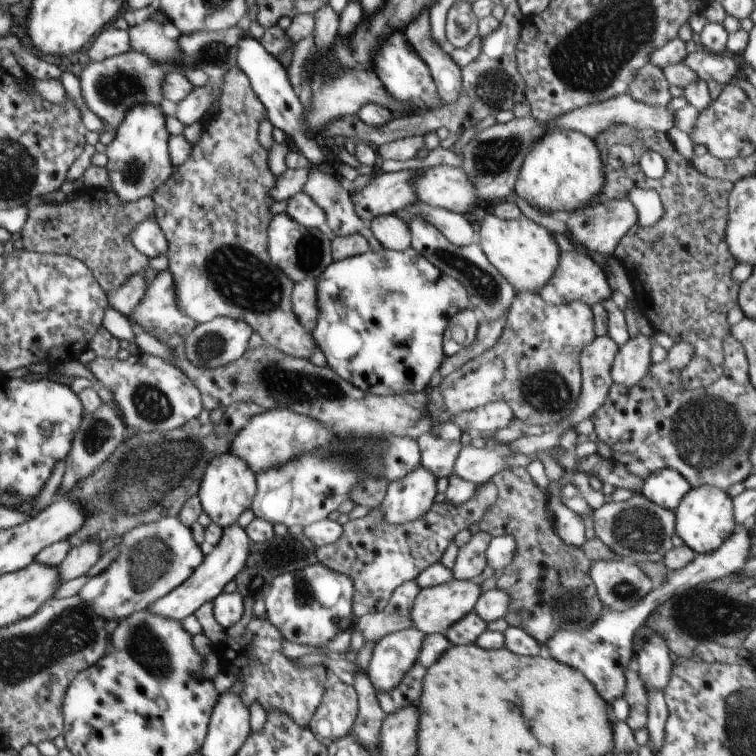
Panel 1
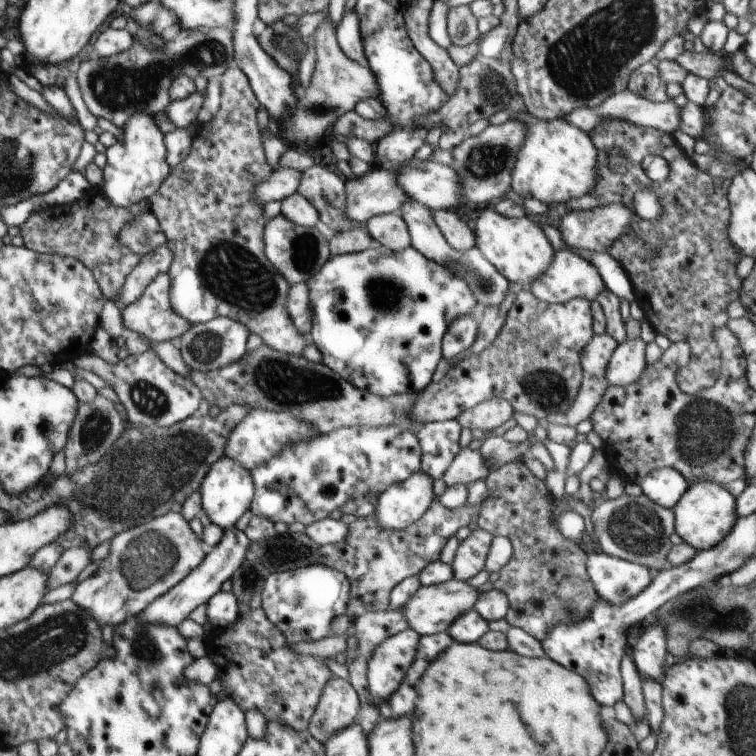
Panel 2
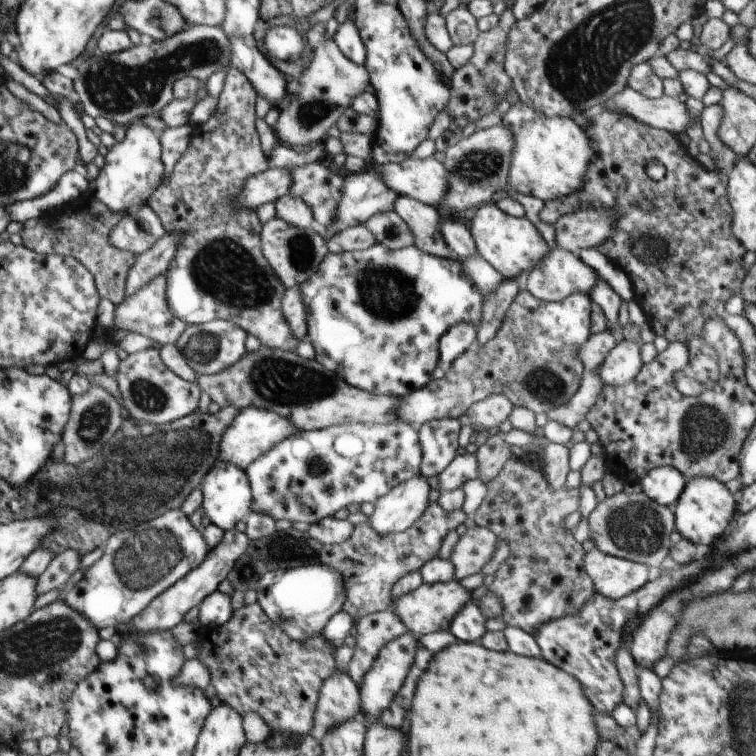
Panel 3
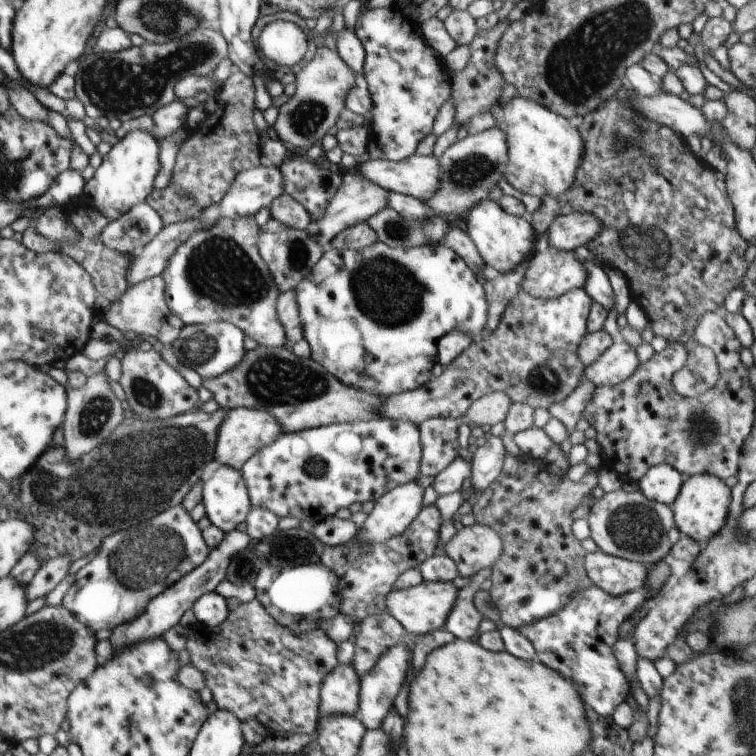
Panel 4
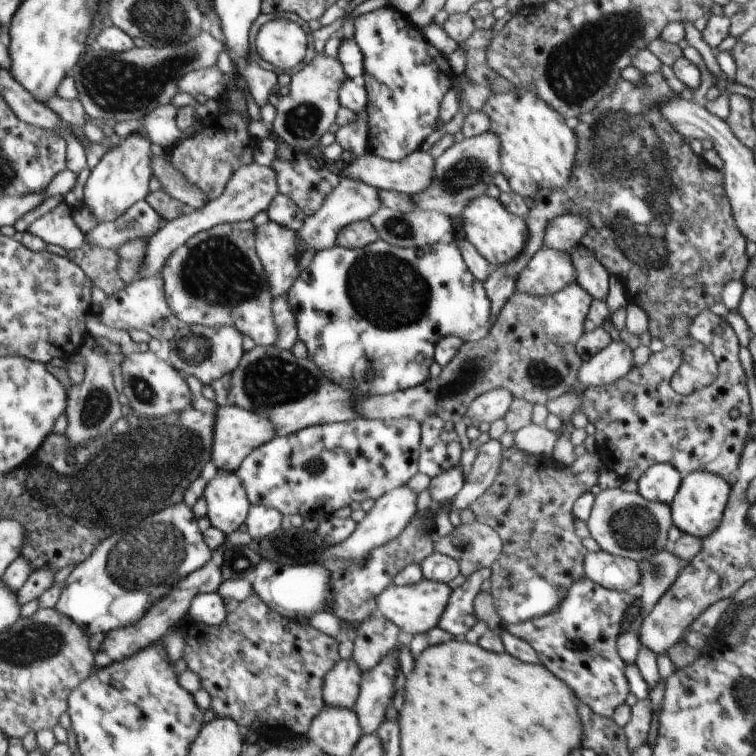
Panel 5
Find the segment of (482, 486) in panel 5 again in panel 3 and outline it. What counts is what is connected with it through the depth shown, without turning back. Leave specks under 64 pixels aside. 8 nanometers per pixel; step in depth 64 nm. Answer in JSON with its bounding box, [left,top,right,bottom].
[475,434,514,484]

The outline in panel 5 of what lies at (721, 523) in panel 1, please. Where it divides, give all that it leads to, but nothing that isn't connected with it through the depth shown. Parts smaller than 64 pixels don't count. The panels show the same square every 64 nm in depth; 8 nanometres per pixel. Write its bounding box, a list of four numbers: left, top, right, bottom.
[670,470,730,539]

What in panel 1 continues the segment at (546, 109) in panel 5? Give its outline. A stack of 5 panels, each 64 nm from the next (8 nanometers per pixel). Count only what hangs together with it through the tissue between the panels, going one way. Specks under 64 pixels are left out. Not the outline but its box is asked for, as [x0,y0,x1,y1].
[513,129,605,214]

